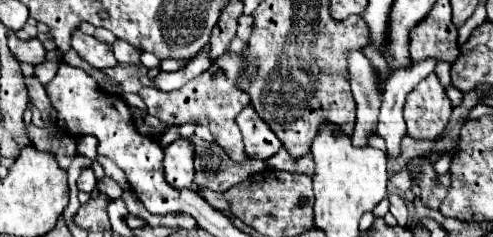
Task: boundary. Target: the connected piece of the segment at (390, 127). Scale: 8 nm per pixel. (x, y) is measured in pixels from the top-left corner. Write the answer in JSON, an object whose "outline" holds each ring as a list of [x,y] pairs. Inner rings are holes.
{"outline":[[[436,59],[412,61],[408,67],[396,69],[396,73],[392,73],[384,87],[376,133],[386,141],[386,153],[392,159],[400,155],[400,141],[406,135],[406,123],[402,117],[404,99],[418,81],[422,81],[428,73],[434,71],[436,63]]]}

